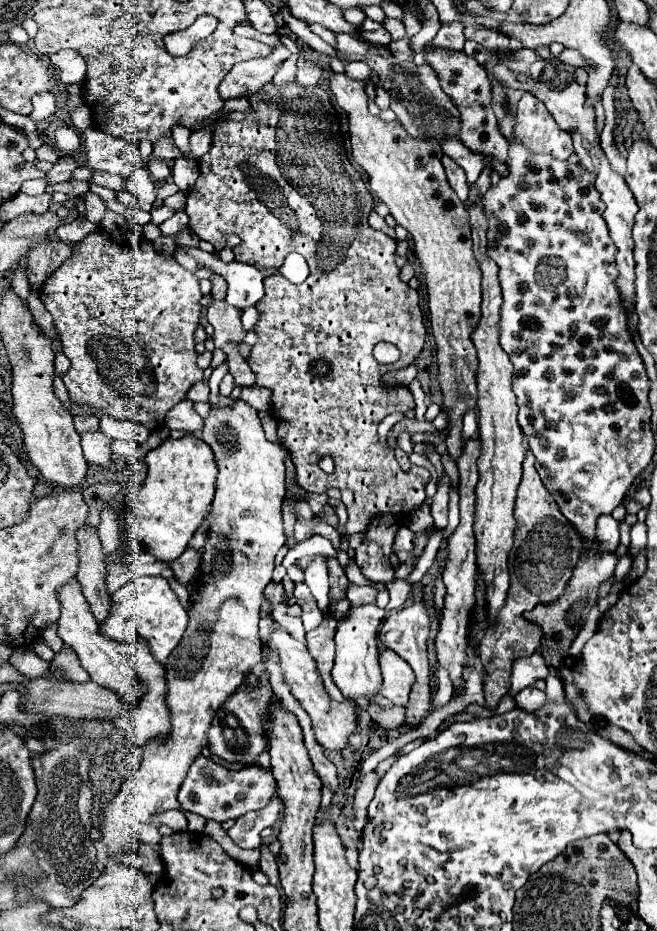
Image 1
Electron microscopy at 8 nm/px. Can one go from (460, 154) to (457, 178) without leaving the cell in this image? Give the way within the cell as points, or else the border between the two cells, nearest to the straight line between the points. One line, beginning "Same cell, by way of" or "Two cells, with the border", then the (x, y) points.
Two cells, with the border (443, 155), (449, 156), (458, 166), (464, 169), (468, 184), (471, 185)

